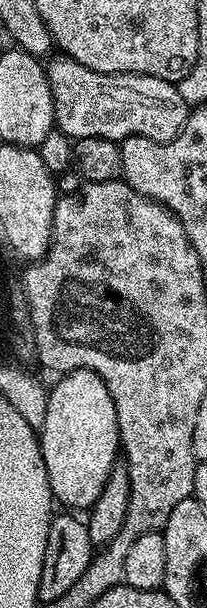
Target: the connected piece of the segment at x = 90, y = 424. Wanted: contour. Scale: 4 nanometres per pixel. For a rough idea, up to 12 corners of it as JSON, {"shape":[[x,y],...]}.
{"shape":[[104,379],[49,390],[40,430],[55,502],[88,511],[120,455]]}

